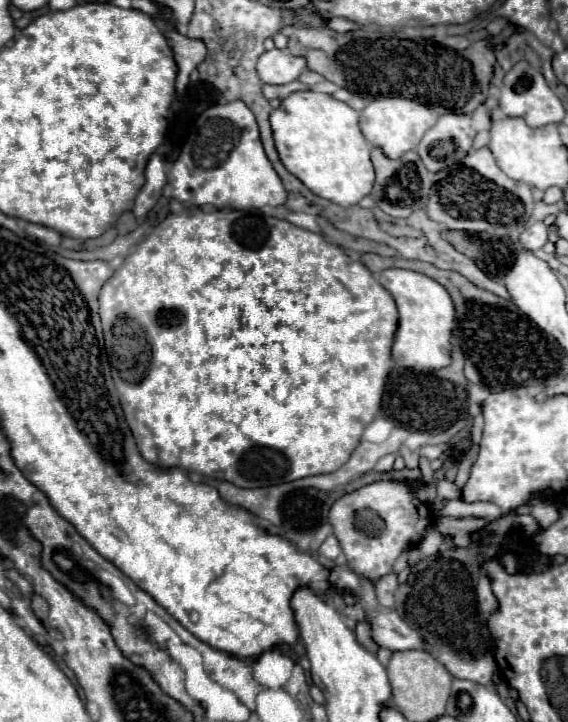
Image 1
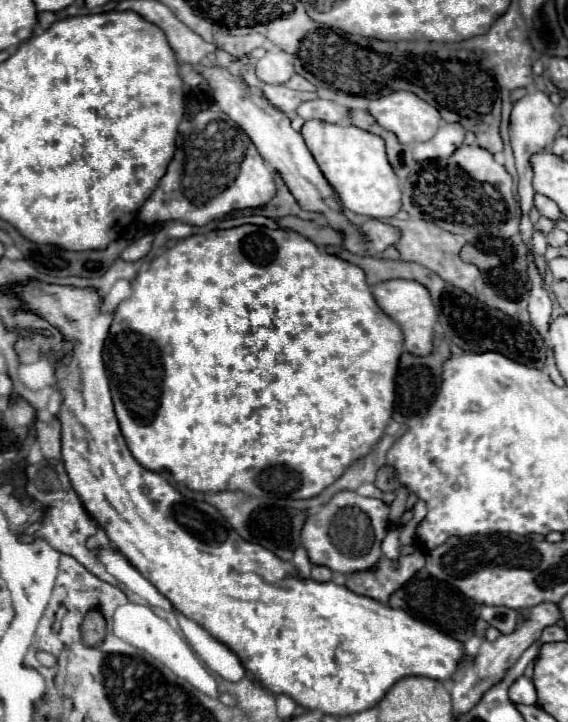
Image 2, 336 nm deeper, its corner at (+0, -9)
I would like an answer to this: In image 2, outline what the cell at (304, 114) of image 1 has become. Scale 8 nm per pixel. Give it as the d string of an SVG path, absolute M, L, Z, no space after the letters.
M315 119L307 121L301 133L323 175L339 193L345 209L375 219L389 219L401 209L399 177L387 161L385 141L381 137L353 125L331 125Z

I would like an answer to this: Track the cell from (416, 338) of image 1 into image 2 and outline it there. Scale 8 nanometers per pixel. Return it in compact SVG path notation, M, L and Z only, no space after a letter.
M391 279L377 283L373 287L373 297L383 313L387 313L393 321L399 323L403 335L405 335L405 349L413 355L429 355L433 351L433 327L437 323L437 313L433 307L433 301L429 297L429 291L417 283L417 281L405 281L405 279Z

